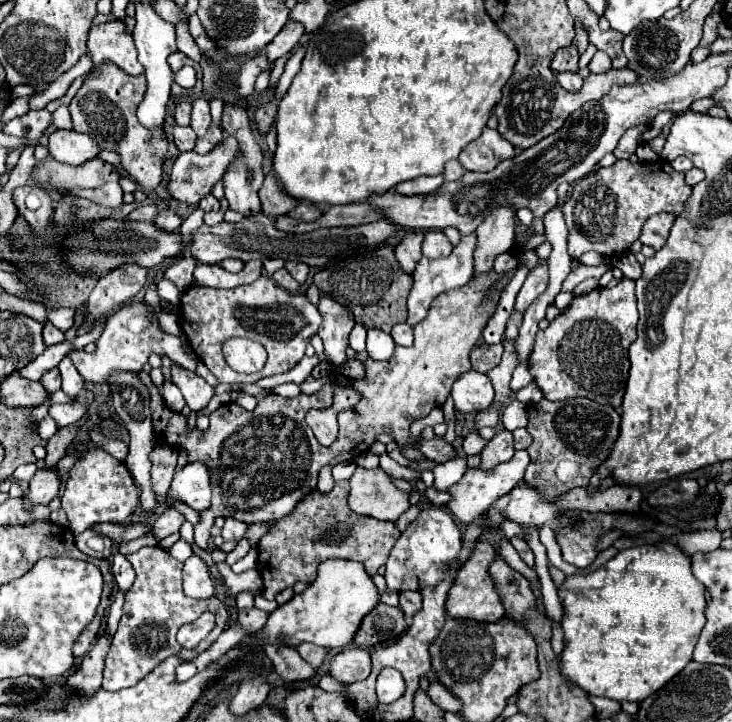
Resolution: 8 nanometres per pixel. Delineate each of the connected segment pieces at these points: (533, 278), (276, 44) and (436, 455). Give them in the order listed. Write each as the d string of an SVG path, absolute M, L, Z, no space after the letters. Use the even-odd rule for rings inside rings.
M546 265L542 267L534 267L530 271L530 275L526 277L522 289L518 291L518 297L516 297L516 305L514 309L524 313L526 307L530 307L530 303L546 289L546 279L548 279L548 271L546 271Z
M288 19L286 25L282 27L282 31L274 37L274 41L266 45L268 59L274 63L282 55L290 53L298 45L298 41L300 41L302 35L304 35L304 25L298 23L298 21L294 21L294 19Z
M434 437L434 439L420 439L418 443L418 451L422 451L428 459L436 461L436 463L444 463L456 457L456 451L450 443L446 443L442 437Z

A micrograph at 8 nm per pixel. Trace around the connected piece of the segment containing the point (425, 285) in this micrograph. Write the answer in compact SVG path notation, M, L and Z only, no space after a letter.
M470 233L470 235L462 235L460 243L454 247L454 251L448 257L444 257L444 259L422 257L420 259L418 267L412 273L414 285L408 295L408 321L406 323L410 323L414 327L416 323L420 323L426 317L434 297L438 297L444 291L458 289L472 279L472 275L474 275L474 249L476 249L476 233Z

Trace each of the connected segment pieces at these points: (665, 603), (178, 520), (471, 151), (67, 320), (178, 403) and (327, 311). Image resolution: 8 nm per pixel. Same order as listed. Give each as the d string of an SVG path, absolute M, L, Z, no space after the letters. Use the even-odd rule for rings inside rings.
M662 541L624 549L594 573L568 577L562 587L558 591L564 607L564 651L560 667L562 675L586 693L640 703L646 695L664 687L692 659L694 645L706 623L706 587L694 577L690 555L678 545Z
M166 509L158 519L156 519L156 525L154 525L154 535L158 537L158 539L164 539L164 537L168 537L168 535L172 535L172 533L178 533L178 529L182 527L182 523L184 523L186 519L184 519L184 515L180 513L180 511L176 511L176 509Z
M484 129L482 135L472 141L458 157L460 165L466 171L478 171L488 173L492 171L500 161L512 159L516 155L516 149L496 131L496 129Z
M52 309L48 313L48 321L66 333L74 327L74 309Z
M168 381L164 383L164 401L166 401L166 405L168 405L172 411L182 411L182 407L186 405L180 389L178 389L174 383L168 383Z
M320 295L318 311L322 315L322 325L318 329L320 339L324 341L326 357L332 365L344 365L346 363L346 347L348 347L348 335L354 327L354 315L334 301L328 295Z

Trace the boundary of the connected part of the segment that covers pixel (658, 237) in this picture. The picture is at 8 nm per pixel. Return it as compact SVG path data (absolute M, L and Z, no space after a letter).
M652 215L650 219L646 219L642 233L640 233L642 245L650 245L656 251L660 251L666 245L668 231L670 231L674 219L676 219L674 215Z

